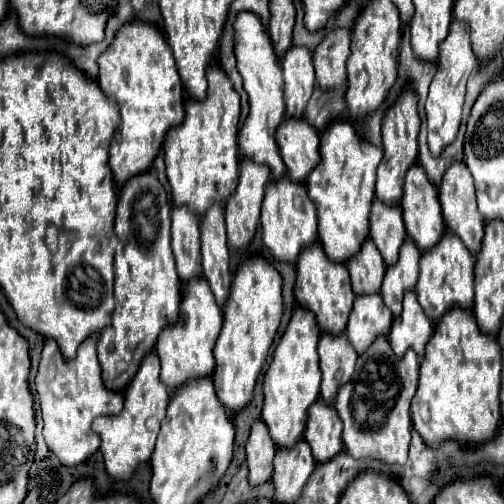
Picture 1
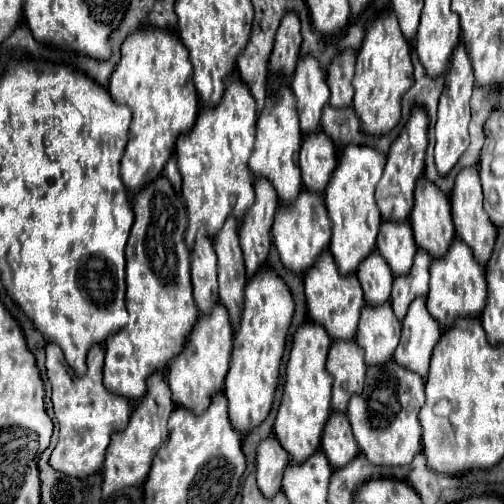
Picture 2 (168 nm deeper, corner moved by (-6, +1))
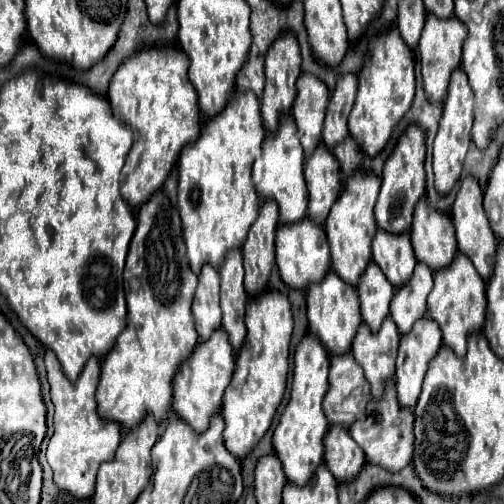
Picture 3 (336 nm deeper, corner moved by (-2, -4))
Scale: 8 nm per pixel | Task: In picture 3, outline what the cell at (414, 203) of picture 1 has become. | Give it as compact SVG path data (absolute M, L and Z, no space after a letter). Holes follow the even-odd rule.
M422 198L414 210L412 246L418 262L424 262L432 270L450 266L458 252L452 218L432 210L426 198Z

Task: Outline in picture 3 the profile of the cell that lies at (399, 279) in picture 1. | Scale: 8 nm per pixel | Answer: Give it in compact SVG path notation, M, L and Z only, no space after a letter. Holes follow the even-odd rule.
M418 262L412 280L406 286L396 290L392 304L390 304L390 316L396 322L402 336L410 334L414 322L426 316L426 312L428 312L426 298L428 298L432 286L434 286L432 270L428 266L424 266L422 262Z

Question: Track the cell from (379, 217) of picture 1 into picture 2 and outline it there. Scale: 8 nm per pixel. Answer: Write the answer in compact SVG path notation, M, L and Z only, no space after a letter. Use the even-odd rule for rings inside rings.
M382 221L378 233L378 249L388 261L394 275L408 273L412 267L412 257L416 253L416 243L412 237L412 227L408 221Z

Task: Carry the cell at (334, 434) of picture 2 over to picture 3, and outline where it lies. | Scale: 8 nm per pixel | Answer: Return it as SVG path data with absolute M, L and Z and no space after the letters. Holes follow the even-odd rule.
M330 426L324 438L324 460L338 482L352 482L366 464L364 450L352 440L344 426Z

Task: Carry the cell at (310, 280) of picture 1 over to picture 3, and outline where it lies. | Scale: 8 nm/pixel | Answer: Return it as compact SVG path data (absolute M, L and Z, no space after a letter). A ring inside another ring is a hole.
M332 270L324 276L324 280L314 282L308 286L306 292L308 300L308 322L310 322L310 332L320 338L324 348L330 354L346 354L352 348L352 340L358 332L358 326L362 322L360 318L360 300L356 294L354 286L348 286L342 282Z

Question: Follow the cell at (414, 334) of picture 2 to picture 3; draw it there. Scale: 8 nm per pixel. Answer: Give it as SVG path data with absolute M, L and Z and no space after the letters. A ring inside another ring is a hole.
M422 318L408 336L400 338L396 360L396 390L402 408L416 406L428 364L440 346L442 334L432 318Z

